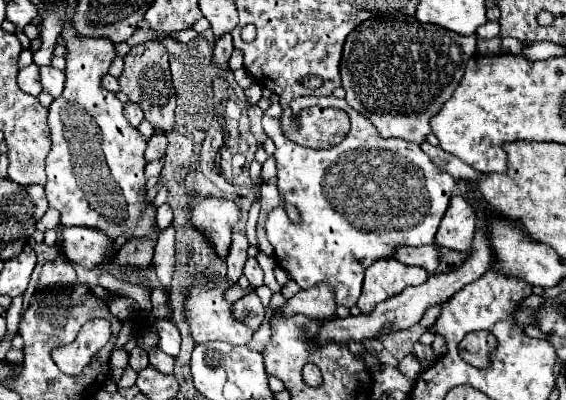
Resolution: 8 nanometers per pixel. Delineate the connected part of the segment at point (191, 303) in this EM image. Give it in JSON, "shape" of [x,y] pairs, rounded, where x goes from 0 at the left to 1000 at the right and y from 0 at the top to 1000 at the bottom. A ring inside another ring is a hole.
{"shape":[[[369,693],[348,698],[341,713],[330,753],[327,753],[327,793],[337,818],[345,858],[366,858],[366,853],[398,853],[408,863],[436,863],[447,843],[447,828],[433,818],[429,808],[415,803],[408,788],[408,758],[398,753],[398,723],[405,723],[405,708],[398,698],[373,703]]]}

